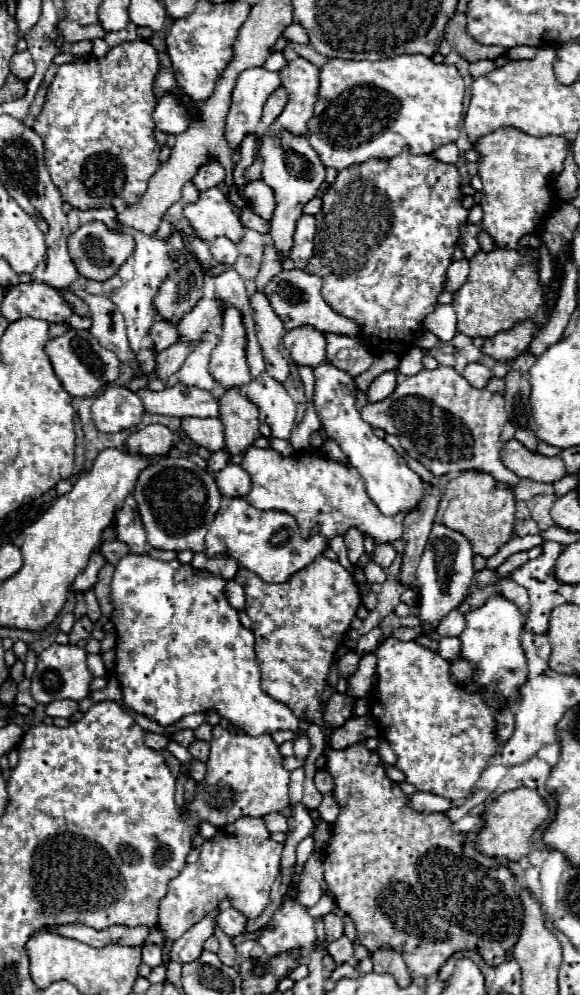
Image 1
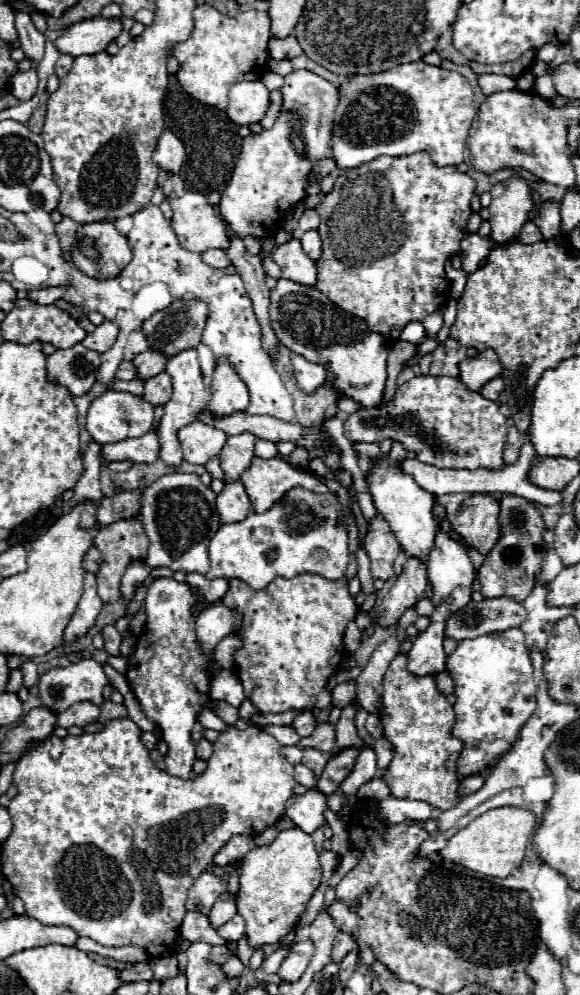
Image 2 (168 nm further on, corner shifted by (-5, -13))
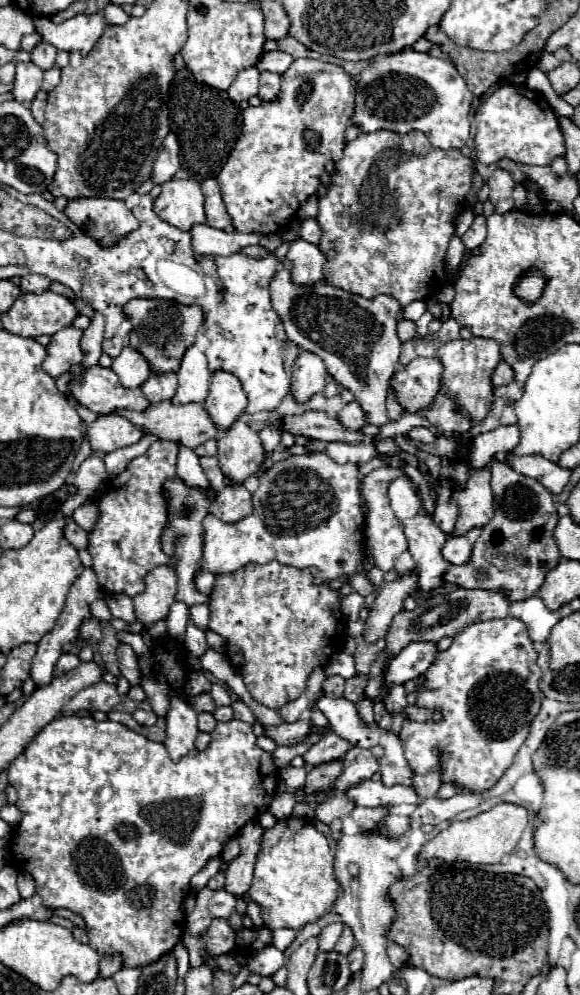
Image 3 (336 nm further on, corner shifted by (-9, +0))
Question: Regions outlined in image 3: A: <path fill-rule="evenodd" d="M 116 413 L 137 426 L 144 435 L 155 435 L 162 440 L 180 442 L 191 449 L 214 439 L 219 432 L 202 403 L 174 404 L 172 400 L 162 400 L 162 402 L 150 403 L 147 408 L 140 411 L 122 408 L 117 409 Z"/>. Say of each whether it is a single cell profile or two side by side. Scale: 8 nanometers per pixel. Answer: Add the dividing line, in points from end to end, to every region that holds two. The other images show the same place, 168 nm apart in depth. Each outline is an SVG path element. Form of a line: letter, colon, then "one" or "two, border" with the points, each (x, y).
A: one

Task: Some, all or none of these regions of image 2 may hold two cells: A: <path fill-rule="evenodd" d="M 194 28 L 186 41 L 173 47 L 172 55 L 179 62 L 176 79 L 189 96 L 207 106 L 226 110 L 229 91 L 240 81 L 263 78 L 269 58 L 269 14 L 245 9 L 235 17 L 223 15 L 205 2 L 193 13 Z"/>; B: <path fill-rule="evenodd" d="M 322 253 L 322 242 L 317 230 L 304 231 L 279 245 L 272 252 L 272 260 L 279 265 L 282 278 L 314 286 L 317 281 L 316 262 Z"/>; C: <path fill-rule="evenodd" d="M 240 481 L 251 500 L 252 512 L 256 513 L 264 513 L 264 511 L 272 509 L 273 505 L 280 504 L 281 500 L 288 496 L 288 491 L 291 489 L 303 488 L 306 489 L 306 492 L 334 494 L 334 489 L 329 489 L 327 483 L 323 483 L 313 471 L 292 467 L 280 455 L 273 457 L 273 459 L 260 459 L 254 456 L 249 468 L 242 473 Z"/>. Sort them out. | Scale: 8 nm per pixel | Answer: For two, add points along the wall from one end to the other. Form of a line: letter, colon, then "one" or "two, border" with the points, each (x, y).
A: one
B: two, border (299, 235), (302, 250), (315, 262)
C: one

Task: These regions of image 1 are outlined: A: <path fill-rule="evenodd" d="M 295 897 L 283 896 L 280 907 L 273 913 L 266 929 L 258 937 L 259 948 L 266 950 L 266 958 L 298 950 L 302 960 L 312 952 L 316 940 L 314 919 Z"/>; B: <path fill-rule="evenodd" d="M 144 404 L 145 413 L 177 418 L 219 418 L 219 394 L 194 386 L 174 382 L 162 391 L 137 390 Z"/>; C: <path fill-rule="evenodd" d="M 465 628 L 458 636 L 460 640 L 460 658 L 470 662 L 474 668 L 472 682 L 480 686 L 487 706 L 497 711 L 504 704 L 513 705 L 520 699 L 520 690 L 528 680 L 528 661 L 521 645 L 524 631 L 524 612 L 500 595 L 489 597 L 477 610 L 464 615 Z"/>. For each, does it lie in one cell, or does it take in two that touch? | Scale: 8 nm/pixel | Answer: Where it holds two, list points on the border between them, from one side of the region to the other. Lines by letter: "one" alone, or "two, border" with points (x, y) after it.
A: one
B: one
C: one

